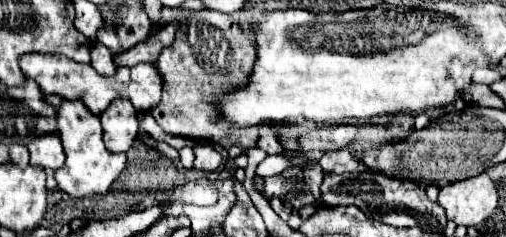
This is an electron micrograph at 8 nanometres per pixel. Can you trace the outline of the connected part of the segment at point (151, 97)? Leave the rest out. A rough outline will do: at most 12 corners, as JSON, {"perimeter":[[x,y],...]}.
{"perimeter":[[22,54],[42,94],[82,96],[100,114],[118,96],[150,110],[162,94],[152,64],[98,74],[62,54]]}

